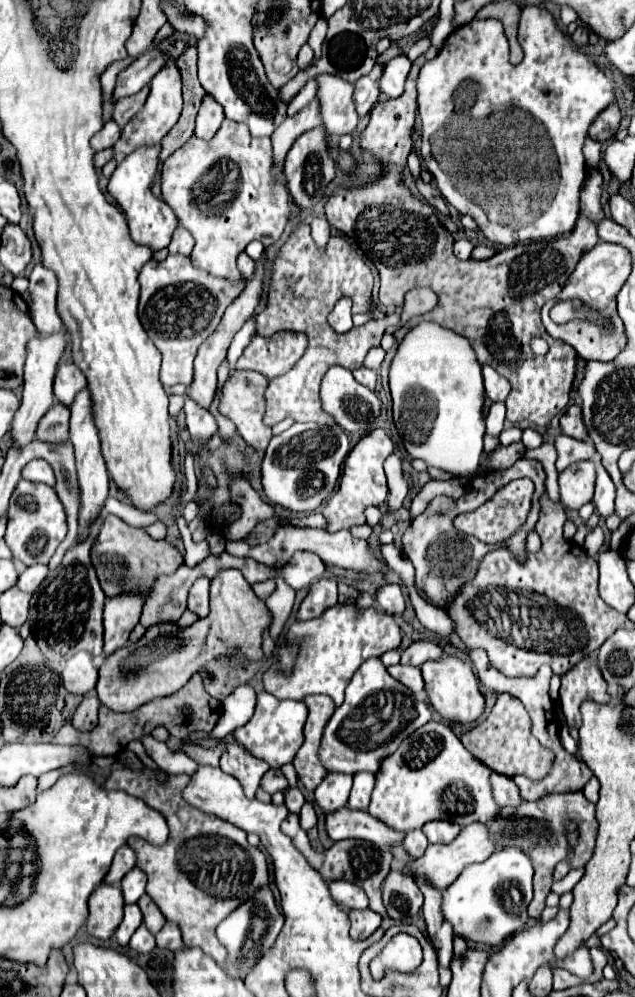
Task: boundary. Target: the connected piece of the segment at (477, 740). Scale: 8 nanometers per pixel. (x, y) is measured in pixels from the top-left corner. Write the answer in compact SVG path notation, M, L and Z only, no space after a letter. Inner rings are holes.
M498 694L498 700L488 718L482 724L470 728L466 734L462 734L462 744L490 770L508 778L524 774L532 780L540 780L550 770L554 758L550 756L550 750L542 748L538 740L530 734L530 716L526 708L518 702L518 698L510 694Z

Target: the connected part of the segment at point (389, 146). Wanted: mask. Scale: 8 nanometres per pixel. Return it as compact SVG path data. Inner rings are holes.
M412 68L412 70L410 70L410 74L408 74L408 78L406 78L404 94L402 94L400 98L390 100L390 102L378 102L378 104L374 106L366 130L358 136L362 152L368 154L368 156L372 156L372 158L376 160L376 164L382 166L380 176L378 176L374 182L366 184L366 186L334 186L332 194L330 194L328 200L326 200L326 216L328 216L328 222L330 222L332 228L336 228L336 230L344 232L346 236L354 238L356 246L358 246L358 248L368 256L368 260L378 268L378 272L380 272L380 294L378 294L378 296L380 296L380 302L382 302L384 306L388 306L388 302L394 302L394 306L402 304L402 302L404 302L404 294L406 294L410 288L416 288L416 286L432 288L432 290L438 294L438 304L436 304L436 308L430 310L430 312L426 312L424 316L420 316L420 320L416 320L416 322L422 322L422 320L436 322L436 324L440 324L440 326L444 326L444 328L448 328L448 330L454 330L456 334L468 338L470 344L472 344L472 348L474 348L474 352L476 352L478 362L480 362L480 364L492 366L496 372L500 372L500 374L510 382L512 392L510 392L508 398L506 398L506 420L508 420L510 424L518 426L520 422L530 422L530 424L534 424L534 426L546 426L546 424L550 424L550 420L552 420L560 410L564 410L566 404L568 404L568 394L570 394L570 388L572 388L572 378L574 378L574 368L576 368L576 352L574 352L574 348L570 348L570 346L564 344L562 340L554 340L552 336L548 336L548 332L542 328L542 322L540 322L540 310L542 310L542 306L544 306L546 300L554 298L554 296L562 290L566 278L568 278L570 272L574 270L574 266L576 266L576 262L580 260L580 256L586 254L588 250L591 250L597 244L599 241L597 225L593 223L590 218L586 218L584 214L580 214L578 220L576 220L574 230L572 230L568 236L554 238L554 240L546 240L546 242L514 244L514 246L510 246L510 248L500 250L500 252L498 252L494 258L490 258L490 260L458 260L458 258L454 256L454 252L452 252L452 244L454 244L452 234L440 224L440 220L438 220L434 208L432 208L430 204L418 200L418 198L410 192L410 188L406 186L406 182L404 182L404 170L406 170L406 166L408 166L408 154L410 154L410 150L412 150L412 138L410 138L410 134L412 134L412 126L414 126L414 116L416 116L416 76L418 76L418 72L420 72L420 68ZM532 336L540 336L540 338L544 338L544 340L548 342L550 350L548 350L546 356L534 356L534 354L532 354L532 350L530 350L530 338L532 338Z

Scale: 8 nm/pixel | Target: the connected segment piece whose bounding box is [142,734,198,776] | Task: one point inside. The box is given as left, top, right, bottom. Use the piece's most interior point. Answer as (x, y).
(174, 762)

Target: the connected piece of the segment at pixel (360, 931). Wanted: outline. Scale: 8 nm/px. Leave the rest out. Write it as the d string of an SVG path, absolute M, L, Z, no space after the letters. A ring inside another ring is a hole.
M370 908L366 910L350 910L348 912L350 916L350 936L354 940L366 940L382 922L382 916L372 912Z

